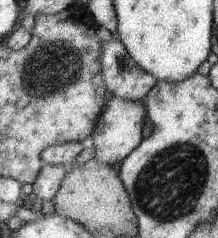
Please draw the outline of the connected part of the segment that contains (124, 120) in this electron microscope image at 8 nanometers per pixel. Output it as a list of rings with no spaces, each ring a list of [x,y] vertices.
[[[115,96],[109,99],[105,104],[104,112],[100,113],[96,121],[91,137],[88,138],[88,143],[93,145],[94,149],[93,159],[110,166],[119,164],[125,156],[129,155],[129,152],[140,144],[143,117],[145,117],[145,109],[143,109],[141,100],[126,100]]]

